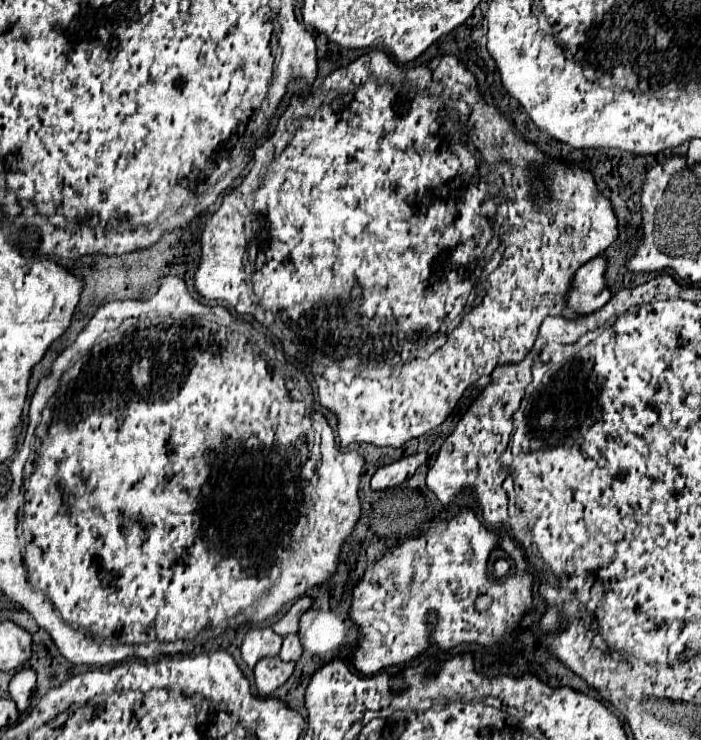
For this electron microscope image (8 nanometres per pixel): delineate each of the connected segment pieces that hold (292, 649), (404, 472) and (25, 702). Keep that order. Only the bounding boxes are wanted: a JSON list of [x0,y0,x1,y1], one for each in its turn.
[[279,634,303,660],[371,452,427,490],[9,666,35,712]]

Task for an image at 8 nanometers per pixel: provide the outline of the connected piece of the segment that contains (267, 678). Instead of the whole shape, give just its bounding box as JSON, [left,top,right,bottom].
[255,656,295,694]

